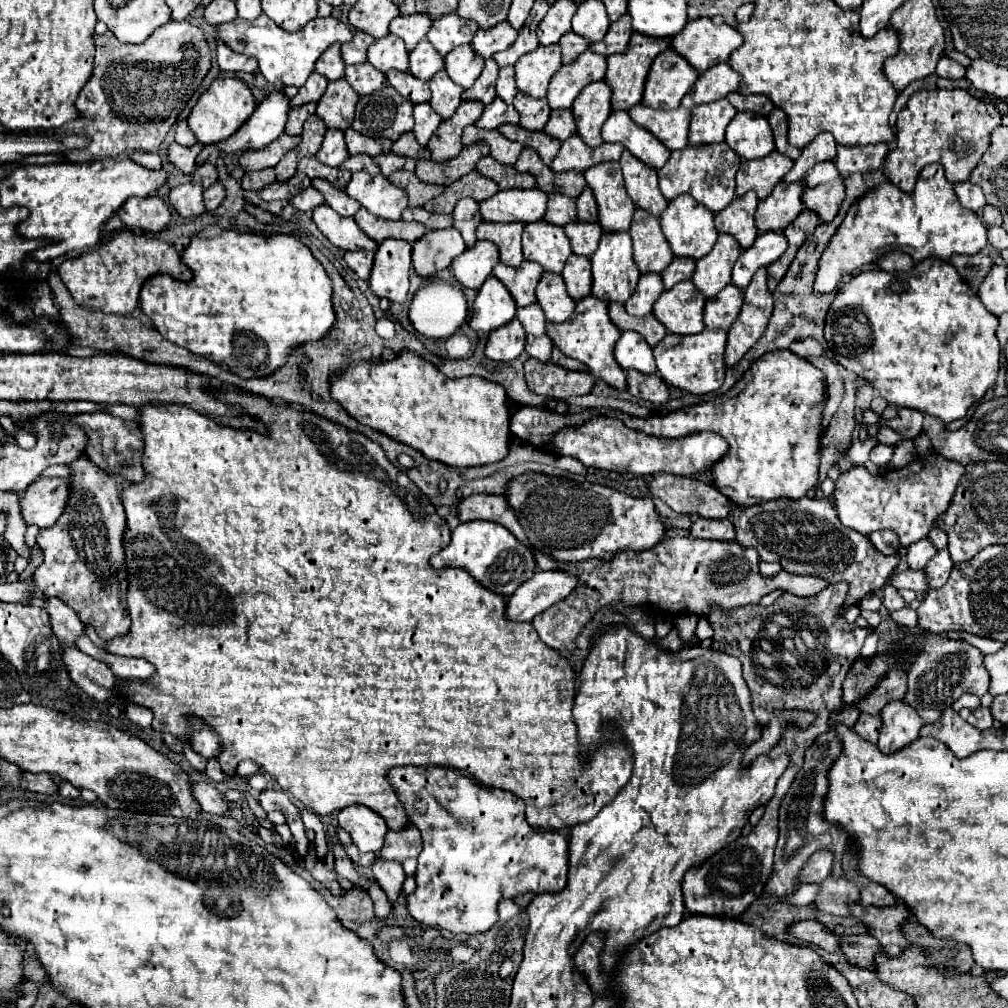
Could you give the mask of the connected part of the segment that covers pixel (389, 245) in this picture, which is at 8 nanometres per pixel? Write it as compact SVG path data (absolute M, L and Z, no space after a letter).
M385 240L375 254L369 288L377 298L403 304L409 290L411 244L401 240Z

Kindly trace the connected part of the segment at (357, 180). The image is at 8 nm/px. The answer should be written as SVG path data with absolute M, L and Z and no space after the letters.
M357 172L351 176L351 182L347 184L345 192L371 214L385 220L399 220L401 212L407 208L405 190L393 186L381 174L371 178L365 172Z

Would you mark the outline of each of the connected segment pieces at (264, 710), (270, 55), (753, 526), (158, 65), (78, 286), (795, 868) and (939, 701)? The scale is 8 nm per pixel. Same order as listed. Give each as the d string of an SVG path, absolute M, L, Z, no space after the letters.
M215 386L215 390L211 390L221 402L225 404L239 404L245 414L249 414L251 418L257 418L257 422L261 422L265 426L265 434L259 434L255 430L245 430L245 428L231 428L231 426L223 426L223 424L217 424L213 418L207 418L187 406L179 406L179 404L145 404L145 406L139 406L139 428L141 428L141 434L143 434L143 468L145 468L145 480L143 482L137 482L137 484L131 484L127 490L123 490L121 494L121 500L123 500L123 506L127 508L127 528L123 532L123 548L125 548L125 566L127 566L127 608L131 612L131 628L129 628L129 634L121 636L121 638L113 638L107 642L105 646L105 652L109 654L117 654L117 656L133 656L133 658L143 658L147 662L151 662L155 666L155 674L147 680L127 680L127 678L121 678L121 684L117 684L117 690L121 694L121 698L129 704L139 704L139 706L145 706L153 712L153 730L157 732L171 732L173 736L189 742L191 740L191 734L193 730L183 730L183 716L197 716L201 718L207 726L211 726L219 740L221 740L221 752L217 756L221 768L229 774L235 772L237 764L241 760L253 760L257 766L261 766L267 774L271 774L277 784L293 794L297 800L301 800L311 812L319 814L319 816L327 816L331 812L339 812L341 808L345 806L351 806L351 804L363 804L367 808L373 808L373 812L377 812L391 830L401 830L409 818L401 806L401 802L397 800L395 796L395 790L393 786L389 786L389 780L387 780L387 772L393 768L393 766L405 766L405 764L411 764L411 766L449 766L449 768L455 768L455 770L463 770L467 772L469 776L475 776L477 782L485 784L485 786L491 786L491 788L499 788L499 790L509 790L513 794L517 794L525 804L527 804L527 822L535 828L541 828L541 830L559 830L559 828L571 828L575 824L581 824L581 822L587 822L591 820L607 802L611 802L617 792L629 782L631 778L631 770L633 770L633 756L629 754L629 748L625 746L625 742L621 742L621 738L615 738L615 742L611 744L605 744L605 746L599 746L595 750L595 754L589 756L591 762L583 764L585 758L577 752L577 728L575 728L575 722L573 722L573 716L571 716L571 708L573 708L573 700L575 700L575 672L571 670L569 662L553 648L545 646L537 632L533 630L533 626L529 622L509 622L503 612L505 612L505 596L501 594L493 594L489 590L481 590L481 586L477 586L477 582L473 582L473 578L469 578L469 574L465 574L463 570L433 570L429 566L429 558L443 550L449 540L451 540L451 530L447 526L447 522L435 512L435 506L427 500L427 496L409 480L409 476L405 472L401 472L397 466L393 466L387 458L385 458L385 452L381 450L379 444L375 444L373 440L369 440L367 436L359 434L359 432L353 432L353 430L347 430L345 426L339 426L339 424L333 424L329 422L327 418L321 418L313 412L305 412L305 410L297 410L297 408L291 408L287 404L273 404L271 400L267 398L261 398L261 396L255 396L255 394L247 394L247 392L239 392L239 390L227 390L223 386Z
M261 14L259 18L249 20L249 22L237 18L237 20L229 22L227 26L217 26L217 38L225 40L227 46L231 46L231 50L235 50L239 54L255 56L259 60L259 72L275 88L281 88L281 86L297 86L297 88L301 88L305 84L305 80L309 78L309 74L313 72L317 58L331 44L351 42L353 34L347 28L347 24L343 24L341 20L337 20L333 16L329 16L329 18L313 18L303 30L291 34L291 32L281 30L271 18Z
M799 498L799 500L771 500L739 510L735 520L737 542L745 548L755 548L765 562L781 562L789 574L803 574L823 578L827 582L847 582L847 598L839 608L839 616L861 598L877 592L889 580L899 556L881 554L867 536L849 530L837 518L837 508L829 498Z
M171 20L169 24L161 26L161 30L155 30L153 36L143 44L121 44L109 32L95 34L93 40L97 48L95 74L85 84L85 114L95 114L85 116L87 134L93 136L93 142L85 150L75 150L73 154L67 154L67 158L71 162L91 162L93 158L117 158L135 150L157 150L211 68L211 48L205 34L187 20Z
M127 230L113 234L113 240L91 252L67 258L59 264L59 276L75 302L85 310L99 310L105 314L133 314L139 304L139 292L147 278L155 274L169 274L171 278L189 282L193 272L181 262L177 250L167 242L149 236L137 236Z
M829 732L821 734L811 748L805 752L805 762L801 772L797 774L797 778L793 780L793 786L789 788L789 794L783 798L781 802L781 810L779 810L779 842L777 842L777 850L775 850L775 866L773 866L773 874L767 882L765 894L773 894L777 898L783 898L787 894L791 894L795 890L797 884L797 874L801 870L801 866L805 864L805 860L817 852L817 850L845 850L847 846L847 834L843 830L839 830L837 826L829 824L823 820L821 812L821 802L827 794L827 772L829 766L837 760L841 752L841 744L839 740L829 740Z
M919 628L911 632L917 636L917 654L913 658L913 666L909 668L909 688L905 694L905 702L913 706L925 722L935 722L941 716L941 710L949 708L961 694L971 692L975 696L983 696L989 690L989 672L983 664L983 652L971 646L965 640L949 640L937 634L923 634Z

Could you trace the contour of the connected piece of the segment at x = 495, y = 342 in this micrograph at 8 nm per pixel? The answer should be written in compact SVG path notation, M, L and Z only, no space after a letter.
M513 320L509 326L501 326L489 334L485 356L495 362L511 362L515 360L525 346L525 330L523 326Z

